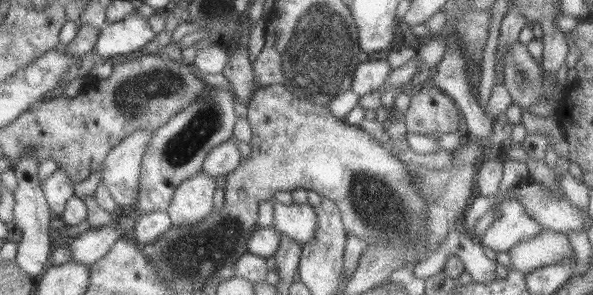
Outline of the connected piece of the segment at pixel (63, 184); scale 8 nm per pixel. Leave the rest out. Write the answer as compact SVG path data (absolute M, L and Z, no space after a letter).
M61 168L55 175L43 182L55 220L65 215L67 207L70 206L70 201L76 198L75 184L75 180L71 179L67 175L67 171Z

